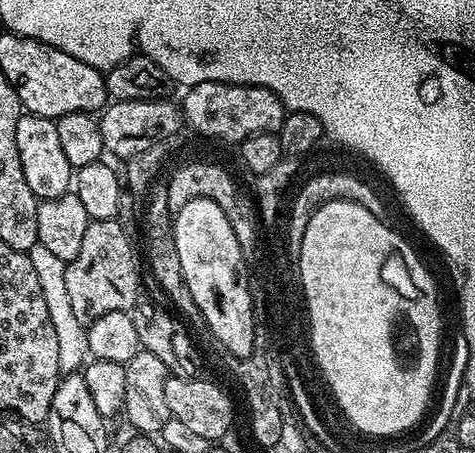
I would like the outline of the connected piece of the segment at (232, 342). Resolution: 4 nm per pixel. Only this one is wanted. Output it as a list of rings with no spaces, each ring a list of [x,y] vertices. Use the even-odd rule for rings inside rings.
[[[195,198],[194,201],[188,202],[187,205],[183,206],[181,210],[175,213],[173,218],[173,233],[175,234],[175,247],[179,250],[179,262],[183,265],[183,278],[187,282],[187,290],[191,290],[191,298],[193,304],[199,306],[201,311],[201,319],[204,327],[209,327],[209,332],[218,340],[216,343],[220,345],[222,349],[226,348],[234,358],[241,358],[245,354],[248,346],[255,342],[255,330],[247,328],[247,290],[248,290],[248,276],[249,269],[247,267],[247,261],[245,262],[246,253],[243,251],[239,244],[238,238],[235,236],[235,232],[231,228],[231,223],[227,222],[227,217],[223,214],[223,210],[215,204],[215,202],[208,200],[207,198]]]

